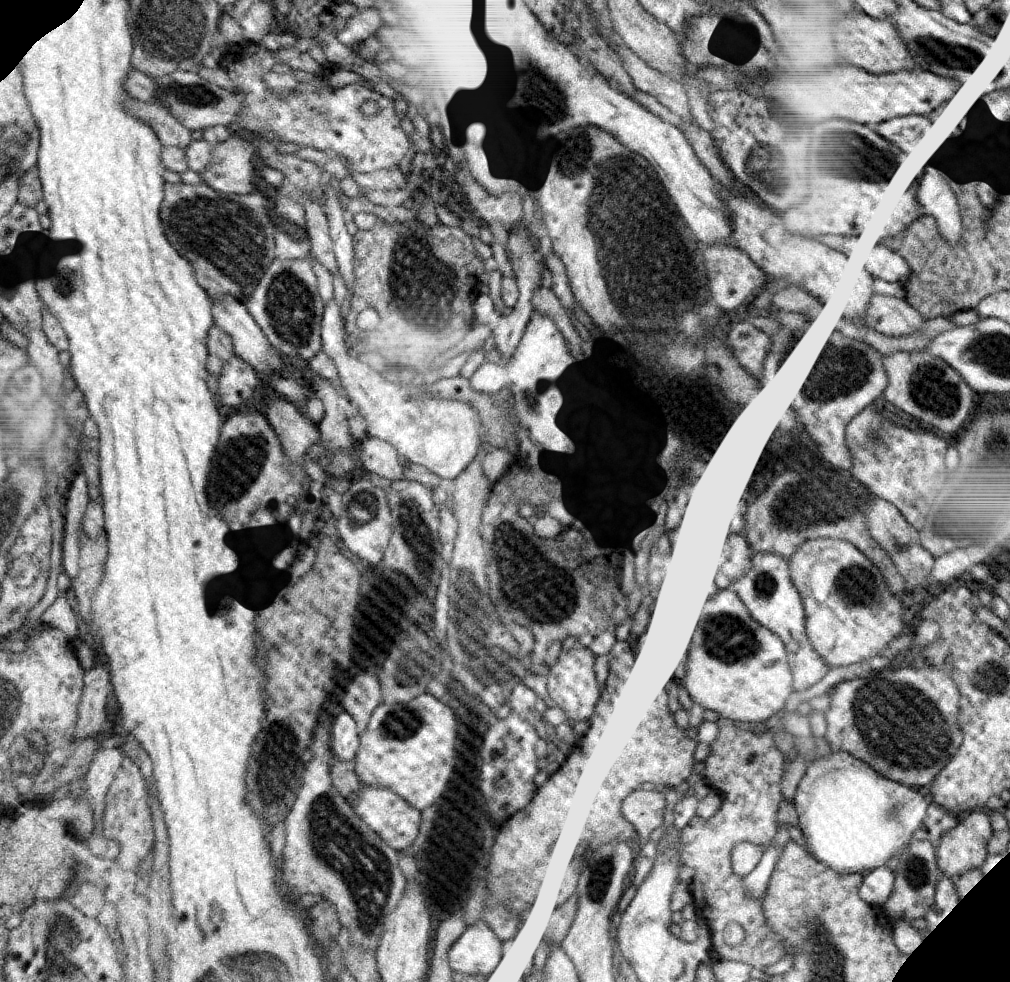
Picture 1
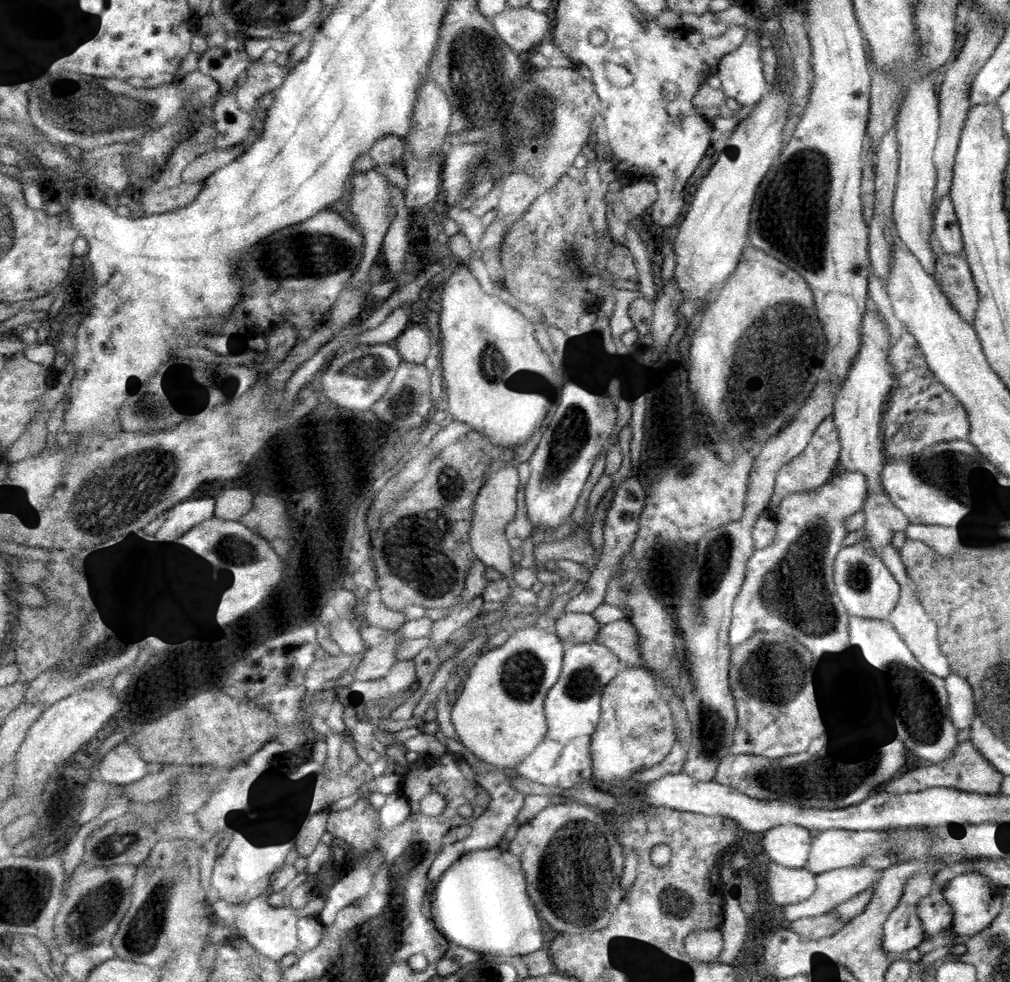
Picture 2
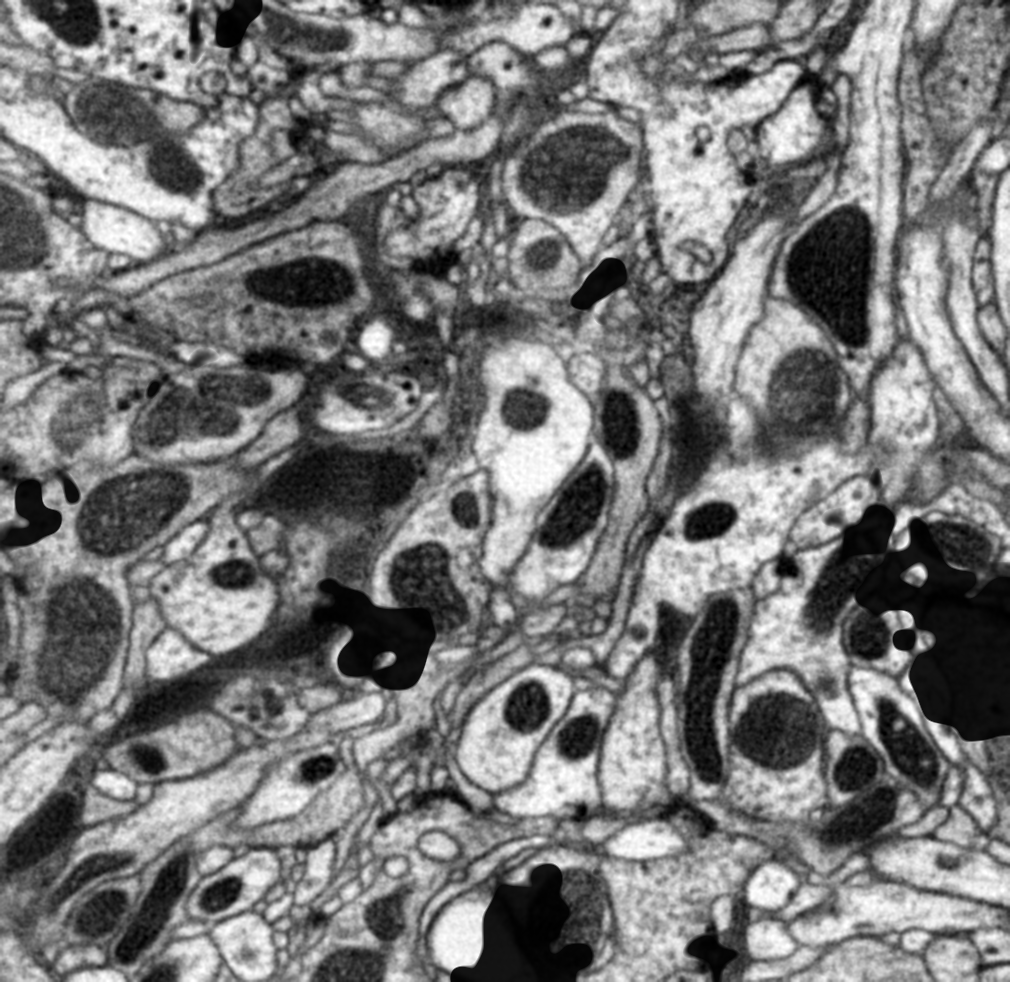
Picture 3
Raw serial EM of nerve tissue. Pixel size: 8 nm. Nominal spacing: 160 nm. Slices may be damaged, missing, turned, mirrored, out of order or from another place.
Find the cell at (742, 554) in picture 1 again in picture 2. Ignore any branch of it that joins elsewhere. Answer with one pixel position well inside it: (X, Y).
(575, 629)

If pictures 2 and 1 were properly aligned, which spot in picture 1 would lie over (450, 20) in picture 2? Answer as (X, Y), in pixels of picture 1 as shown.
(152, 214)

